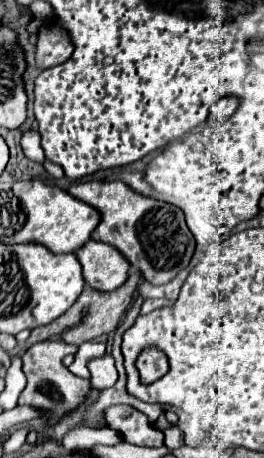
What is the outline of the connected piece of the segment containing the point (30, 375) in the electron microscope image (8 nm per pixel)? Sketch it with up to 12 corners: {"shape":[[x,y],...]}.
{"shape":[[64,342],[24,352],[28,384],[18,404],[56,412],[56,424],[84,404],[90,380],[72,374]]}

